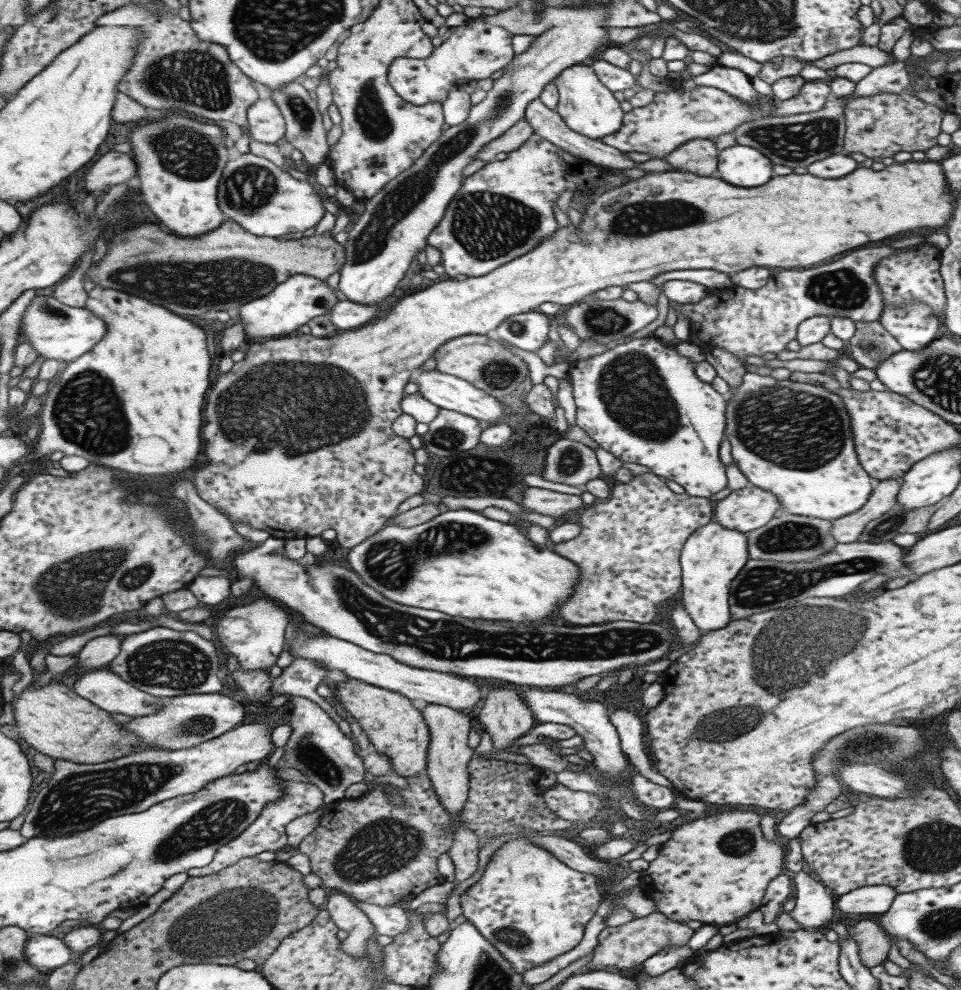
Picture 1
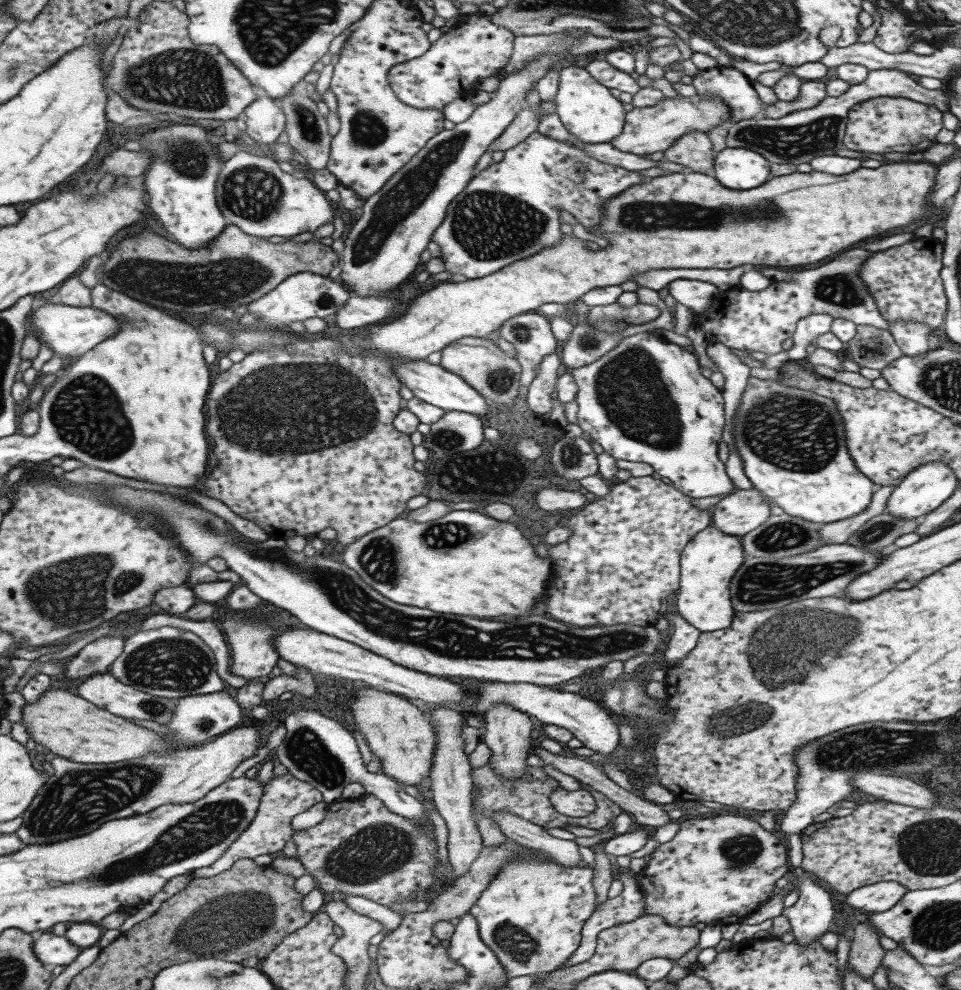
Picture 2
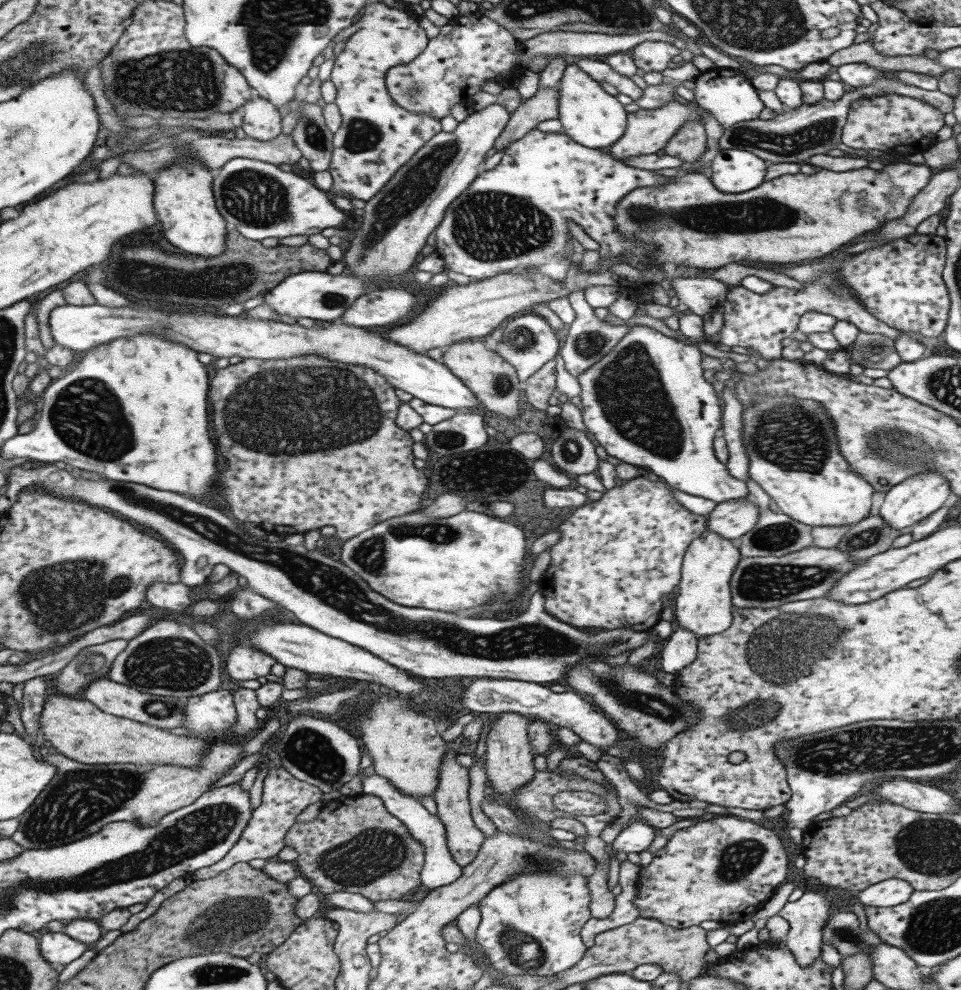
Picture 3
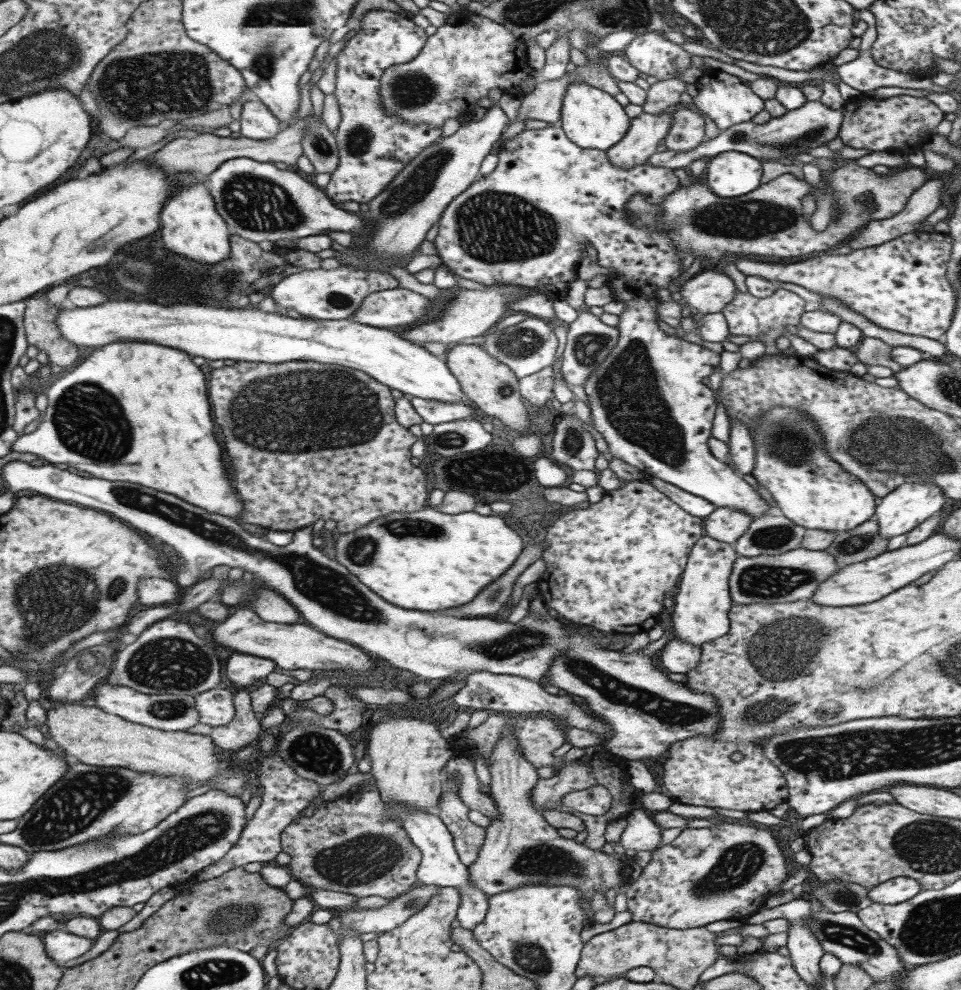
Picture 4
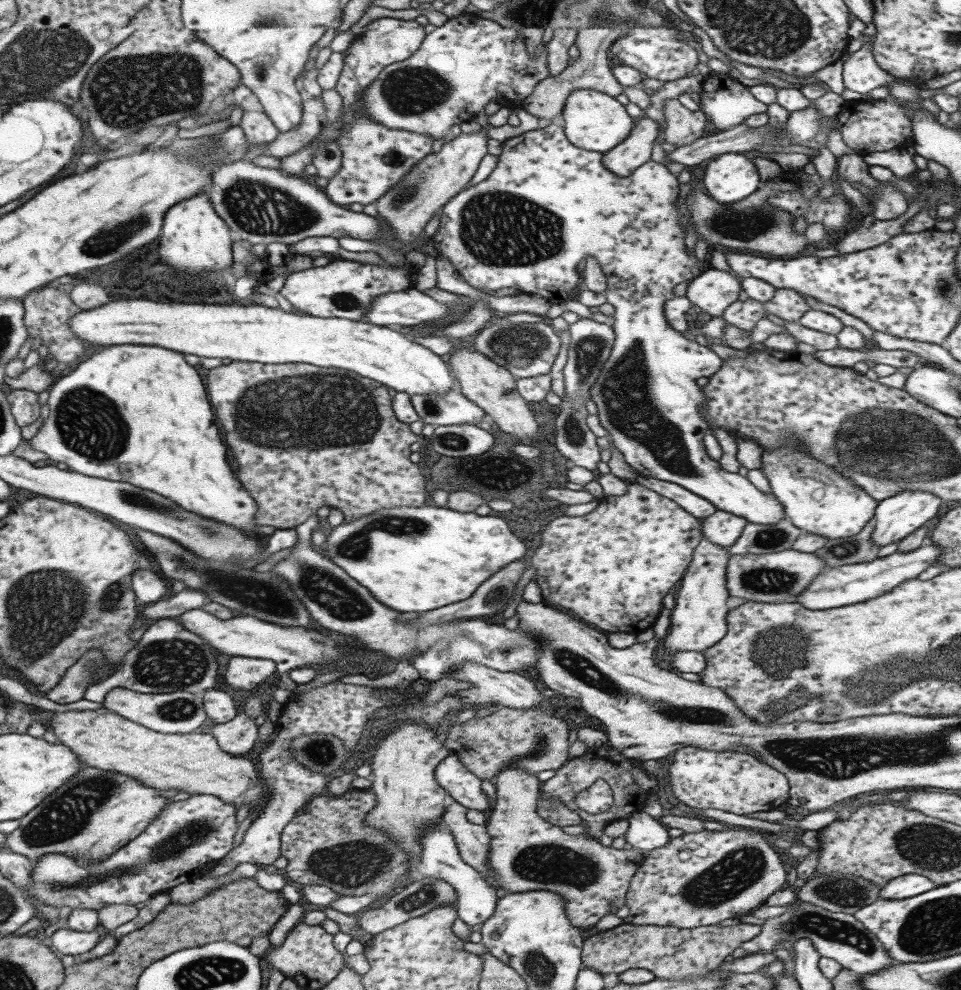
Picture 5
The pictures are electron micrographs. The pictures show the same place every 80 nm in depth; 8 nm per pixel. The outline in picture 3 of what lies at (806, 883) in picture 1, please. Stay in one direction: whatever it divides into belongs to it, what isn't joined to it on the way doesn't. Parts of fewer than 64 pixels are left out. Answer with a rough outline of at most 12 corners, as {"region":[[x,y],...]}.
{"region":[[813,889],[786,902],[785,948],[797,966],[815,964],[831,904]]}

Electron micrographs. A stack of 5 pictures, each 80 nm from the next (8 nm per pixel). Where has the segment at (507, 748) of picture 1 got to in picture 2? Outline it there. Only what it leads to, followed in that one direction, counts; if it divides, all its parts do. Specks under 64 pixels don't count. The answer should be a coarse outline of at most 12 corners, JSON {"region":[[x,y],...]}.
{"region":[[507,703],[482,713],[495,776],[519,778],[536,723]]}

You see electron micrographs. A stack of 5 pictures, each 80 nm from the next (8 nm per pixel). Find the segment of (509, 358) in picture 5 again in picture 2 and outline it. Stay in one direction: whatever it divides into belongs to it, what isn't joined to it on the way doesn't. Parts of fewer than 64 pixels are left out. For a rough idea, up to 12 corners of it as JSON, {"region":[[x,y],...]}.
{"region":[[523,313],[501,326],[501,336],[517,351],[520,384],[527,386],[533,368],[558,351],[550,322]]}

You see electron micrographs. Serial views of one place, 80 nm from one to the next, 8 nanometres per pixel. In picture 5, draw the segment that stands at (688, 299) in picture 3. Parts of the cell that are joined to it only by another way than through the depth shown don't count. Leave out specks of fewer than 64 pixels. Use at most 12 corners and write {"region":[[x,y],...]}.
{"region":[[711,268],[688,281],[684,296],[709,316],[737,300],[731,272]]}

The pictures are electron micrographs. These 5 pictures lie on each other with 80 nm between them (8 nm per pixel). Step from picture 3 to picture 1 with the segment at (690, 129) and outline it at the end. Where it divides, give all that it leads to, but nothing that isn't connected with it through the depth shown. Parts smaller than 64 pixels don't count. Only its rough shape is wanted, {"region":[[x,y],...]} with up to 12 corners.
{"region":[[695,138],[664,159],[677,171],[716,175],[718,151]]}

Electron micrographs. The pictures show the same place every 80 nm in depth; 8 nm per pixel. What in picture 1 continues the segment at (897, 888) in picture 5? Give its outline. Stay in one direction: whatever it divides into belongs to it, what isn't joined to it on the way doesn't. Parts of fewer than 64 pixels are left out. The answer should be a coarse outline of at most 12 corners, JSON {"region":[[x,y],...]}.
{"region":[[886,884],[835,898],[845,914],[883,914],[896,892]]}

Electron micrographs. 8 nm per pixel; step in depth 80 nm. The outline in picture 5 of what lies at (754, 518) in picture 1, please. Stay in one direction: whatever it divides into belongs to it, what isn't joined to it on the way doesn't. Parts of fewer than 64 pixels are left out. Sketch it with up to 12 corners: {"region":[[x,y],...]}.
{"region":[[716,510],[701,520],[702,538],[727,548],[746,521]]}

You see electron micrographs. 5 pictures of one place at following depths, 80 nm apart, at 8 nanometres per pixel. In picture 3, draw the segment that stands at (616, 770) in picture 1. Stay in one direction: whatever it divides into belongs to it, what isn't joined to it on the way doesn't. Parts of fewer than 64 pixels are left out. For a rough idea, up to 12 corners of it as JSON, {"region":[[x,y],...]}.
{"region":[[475,678],[461,706],[567,728],[604,750],[618,730],[573,690]]}

